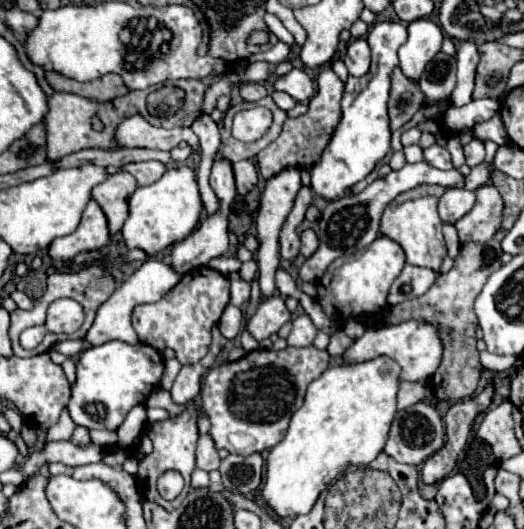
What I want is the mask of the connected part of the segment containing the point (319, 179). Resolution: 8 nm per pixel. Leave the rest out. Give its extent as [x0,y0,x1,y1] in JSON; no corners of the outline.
[310,21,406,201]

